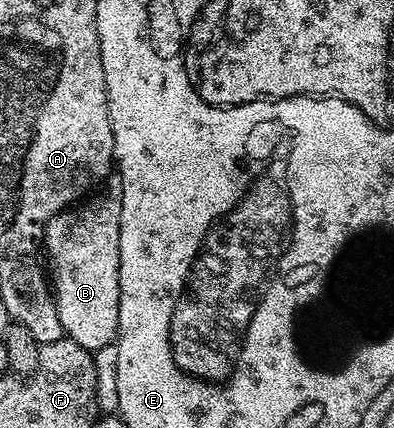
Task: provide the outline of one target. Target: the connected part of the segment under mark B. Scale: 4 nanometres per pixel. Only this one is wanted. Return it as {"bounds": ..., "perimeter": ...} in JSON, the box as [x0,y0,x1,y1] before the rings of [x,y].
{"bounds":[41,174,121,354],"perimeter":[[[112,174],[108,176],[103,190],[104,192],[96,200],[88,199],[78,206],[68,208],[66,212],[58,212],[48,222],[46,228],[43,229],[43,239],[41,241],[45,252],[47,248],[48,265],[46,264],[46,267],[49,269],[49,283],[53,289],[57,314],[61,318],[61,326],[63,327],[66,339],[77,342],[77,346],[88,348],[93,354],[98,348],[103,348],[106,344],[112,343],[119,335],[119,251],[121,250],[121,178],[119,175]]]}

